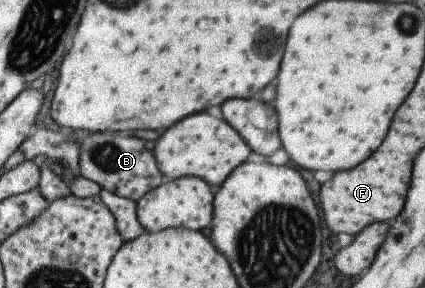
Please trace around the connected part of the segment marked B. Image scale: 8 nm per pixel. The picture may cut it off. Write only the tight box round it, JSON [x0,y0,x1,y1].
[69,130,164,203]

